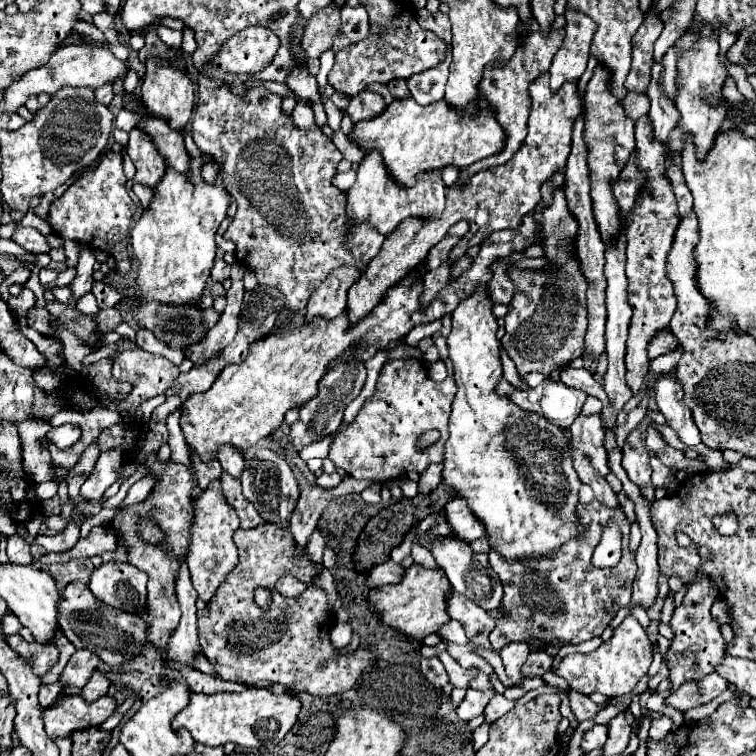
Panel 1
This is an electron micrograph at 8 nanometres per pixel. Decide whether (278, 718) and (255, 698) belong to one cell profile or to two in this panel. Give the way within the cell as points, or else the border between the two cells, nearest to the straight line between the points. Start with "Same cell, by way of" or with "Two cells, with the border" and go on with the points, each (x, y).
Same cell, by way of (269, 709)

